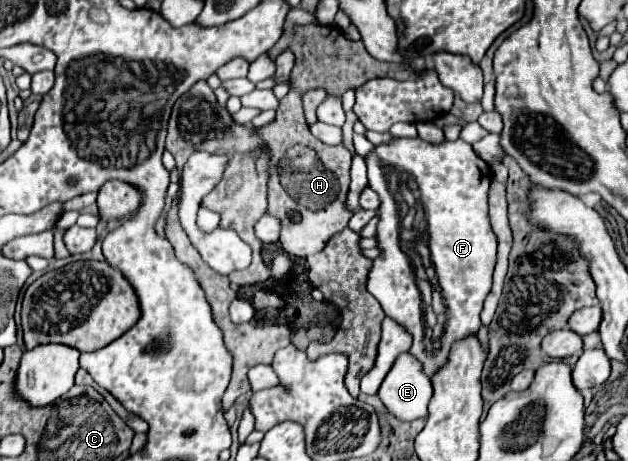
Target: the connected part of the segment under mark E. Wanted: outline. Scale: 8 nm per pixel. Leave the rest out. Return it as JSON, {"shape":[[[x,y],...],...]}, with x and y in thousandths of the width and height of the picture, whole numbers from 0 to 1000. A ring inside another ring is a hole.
{"shape":[[[640,764],[615,811],[602,859],[637,911],[678,907],[678,881],[688,863],[688,833],[672,798],[666,798],[666,781],[659,781],[653,764]]]}

